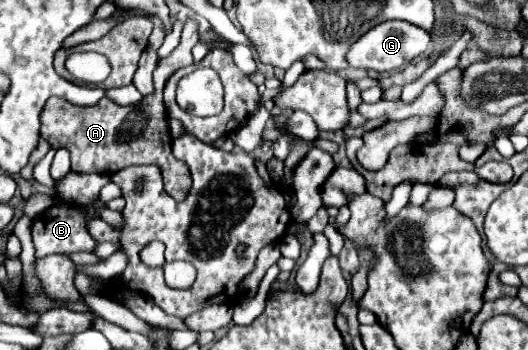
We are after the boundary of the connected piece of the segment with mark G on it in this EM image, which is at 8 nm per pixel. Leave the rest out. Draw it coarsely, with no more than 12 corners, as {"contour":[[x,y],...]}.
{"contour":[[408,21],[370,29],[352,67],[396,71],[426,51],[430,33]]}

